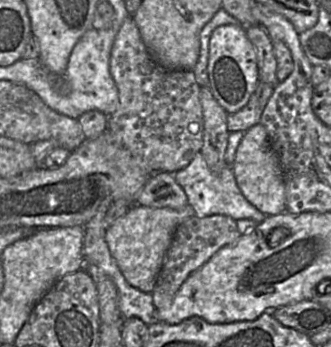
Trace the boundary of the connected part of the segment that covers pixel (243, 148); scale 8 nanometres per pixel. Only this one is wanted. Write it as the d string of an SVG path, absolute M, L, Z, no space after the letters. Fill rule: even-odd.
M258 123L247 131L237 148L233 173L244 197L259 211L276 215L286 211L285 181L278 155L273 150L265 127Z

